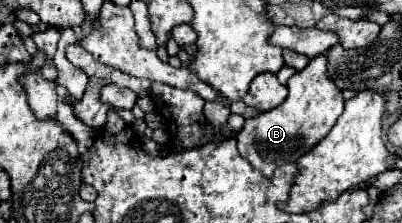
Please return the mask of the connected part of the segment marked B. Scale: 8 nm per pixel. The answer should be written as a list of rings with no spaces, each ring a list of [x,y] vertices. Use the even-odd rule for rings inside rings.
[[[324,54],[310,60],[310,64],[296,72],[288,80],[288,98],[256,118],[248,118],[242,130],[234,136],[238,142],[238,152],[244,160],[248,160],[262,176],[272,178],[274,170],[280,164],[296,162],[302,154],[312,150],[336,124],[340,114],[344,112],[342,92],[328,80],[326,76],[326,60]]]

